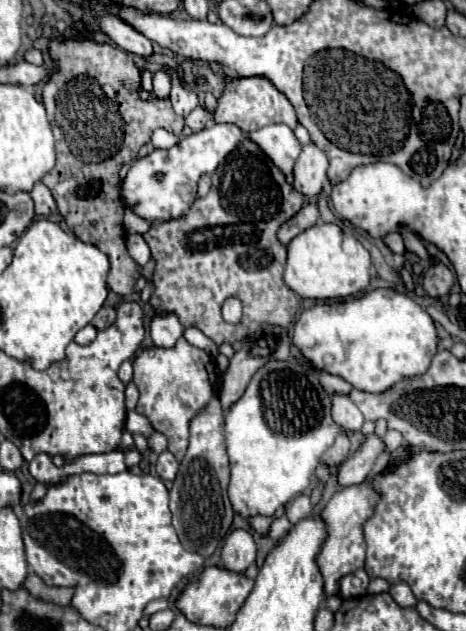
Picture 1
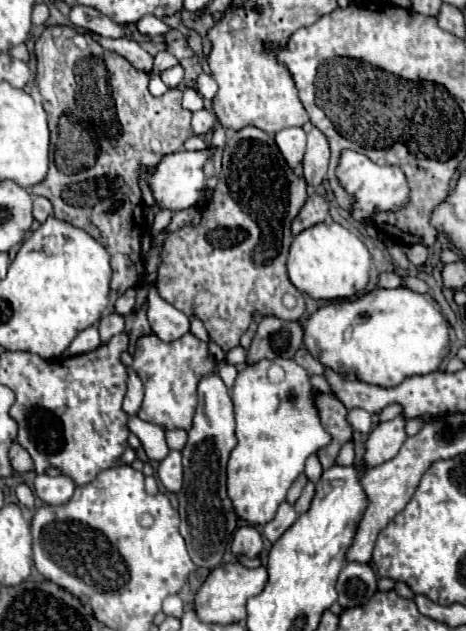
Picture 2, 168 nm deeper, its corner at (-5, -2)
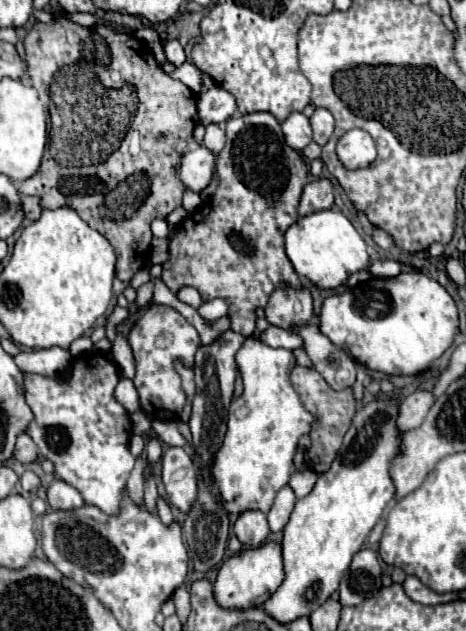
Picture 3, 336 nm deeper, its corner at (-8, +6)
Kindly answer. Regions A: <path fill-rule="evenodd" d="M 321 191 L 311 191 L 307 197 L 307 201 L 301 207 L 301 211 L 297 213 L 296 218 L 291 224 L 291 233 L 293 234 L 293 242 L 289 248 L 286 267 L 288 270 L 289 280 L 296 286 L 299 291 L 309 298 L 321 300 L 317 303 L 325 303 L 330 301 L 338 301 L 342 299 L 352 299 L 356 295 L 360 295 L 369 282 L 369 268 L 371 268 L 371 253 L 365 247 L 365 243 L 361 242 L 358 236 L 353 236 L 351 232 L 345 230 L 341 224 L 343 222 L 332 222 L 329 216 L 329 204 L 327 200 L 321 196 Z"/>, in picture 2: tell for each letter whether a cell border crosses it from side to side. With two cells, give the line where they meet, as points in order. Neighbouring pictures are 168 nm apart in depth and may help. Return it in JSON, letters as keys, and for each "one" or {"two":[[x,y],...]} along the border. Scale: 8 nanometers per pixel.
{"A":{"two":[[330,219],[315,223],[293,236]]}}

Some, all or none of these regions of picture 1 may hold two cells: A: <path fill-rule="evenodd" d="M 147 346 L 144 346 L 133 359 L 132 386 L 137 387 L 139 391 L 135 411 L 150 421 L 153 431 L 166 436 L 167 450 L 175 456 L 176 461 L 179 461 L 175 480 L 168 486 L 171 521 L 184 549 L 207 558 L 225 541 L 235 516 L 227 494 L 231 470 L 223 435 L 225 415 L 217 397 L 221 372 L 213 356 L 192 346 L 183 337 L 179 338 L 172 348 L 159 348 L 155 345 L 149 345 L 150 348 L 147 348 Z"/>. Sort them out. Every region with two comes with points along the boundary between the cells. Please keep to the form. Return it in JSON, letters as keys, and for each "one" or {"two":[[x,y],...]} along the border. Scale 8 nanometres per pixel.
{"A":{"two":[[216,397],[189,422],[188,445],[183,458],[179,461]]}}

